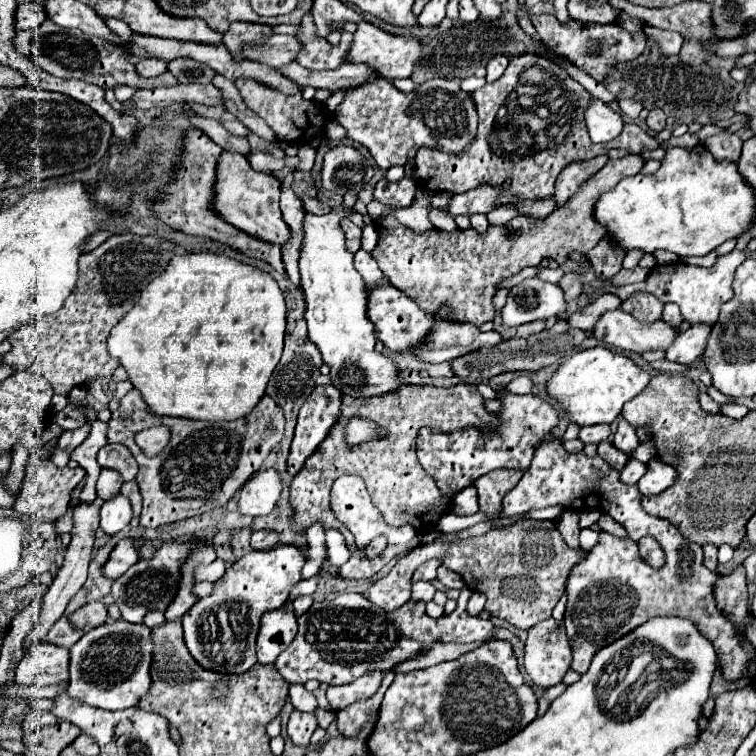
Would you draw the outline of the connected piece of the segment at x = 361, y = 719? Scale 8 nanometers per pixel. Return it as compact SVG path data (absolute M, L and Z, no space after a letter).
M343 593L333 601L313 603L311 609L297 619L299 631L293 643L277 657L275 667L287 683L305 683L309 679L327 683L349 683L367 671L381 671L381 689L365 701L353 703L337 713L337 727L343 737L355 737L361 725L379 711L381 699L395 677L395 665L415 659L419 653L431 649L435 641L443 643L473 643L491 637L493 625L487 619L471 617L467 613L467 597L457 599L457 609L451 615L431 619L425 613L423 601L407 601L391 613L377 613L371 601L359 593Z

